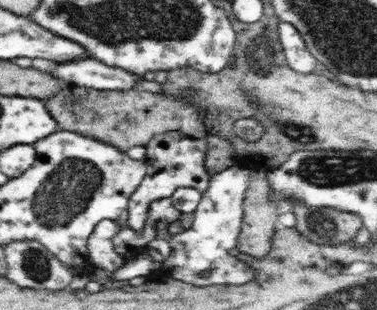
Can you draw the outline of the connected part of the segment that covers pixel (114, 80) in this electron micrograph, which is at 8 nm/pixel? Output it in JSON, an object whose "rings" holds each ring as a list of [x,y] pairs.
{"rings":[[[95,57],[56,64],[56,70],[50,73],[63,81],[64,85],[116,92],[133,89],[137,81],[142,79],[140,75],[120,67],[109,66]]]}

